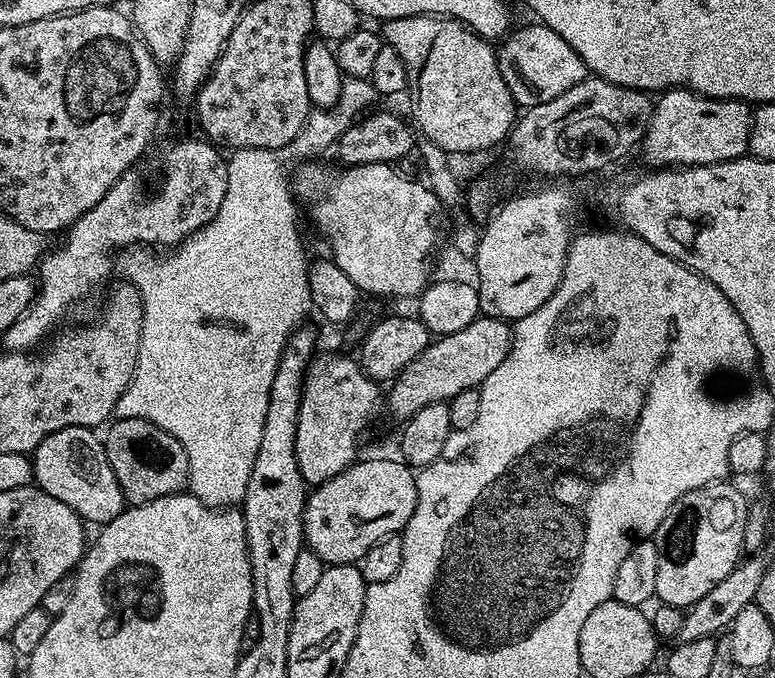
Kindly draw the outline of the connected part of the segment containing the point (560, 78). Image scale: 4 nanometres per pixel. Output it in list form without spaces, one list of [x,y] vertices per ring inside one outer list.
[[[531,22],[526,26],[513,29],[497,49],[497,60],[502,78],[511,91],[519,107],[529,108],[550,101],[571,86],[587,79],[588,71],[582,58],[564,38],[559,37],[544,24]]]

